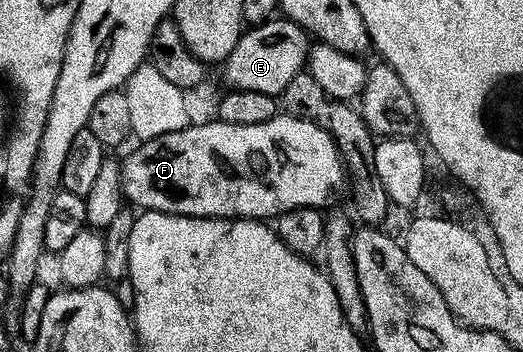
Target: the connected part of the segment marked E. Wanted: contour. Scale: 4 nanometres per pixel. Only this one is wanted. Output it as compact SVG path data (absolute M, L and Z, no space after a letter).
M287 19L264 21L241 32L234 51L222 63L224 77L233 89L262 91L262 95L279 98L286 85L305 68L309 48L309 34L300 25Z

